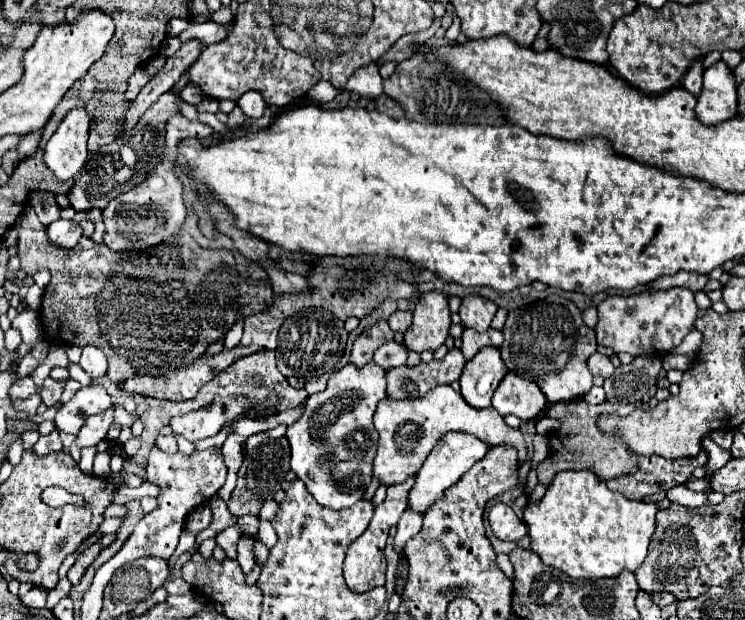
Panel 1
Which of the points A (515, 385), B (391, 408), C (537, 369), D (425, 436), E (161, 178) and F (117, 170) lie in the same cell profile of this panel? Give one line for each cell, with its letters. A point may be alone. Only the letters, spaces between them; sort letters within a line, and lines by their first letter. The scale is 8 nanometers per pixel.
A
B D
C
E
F

